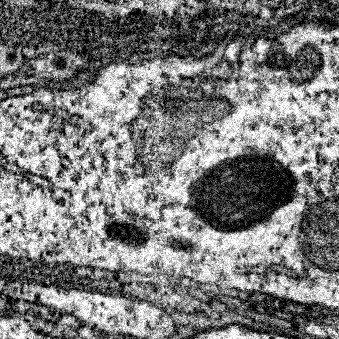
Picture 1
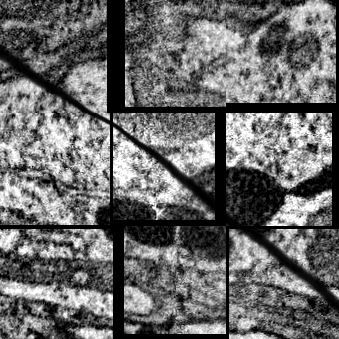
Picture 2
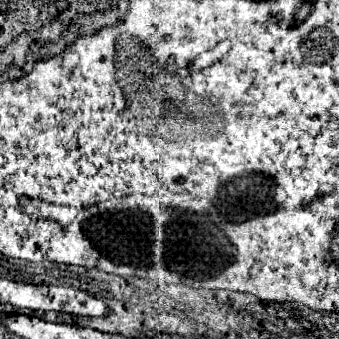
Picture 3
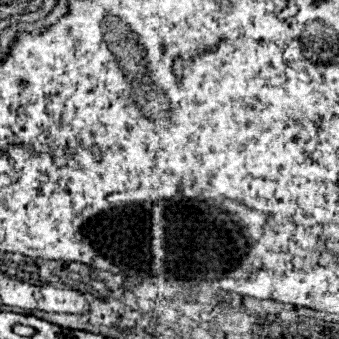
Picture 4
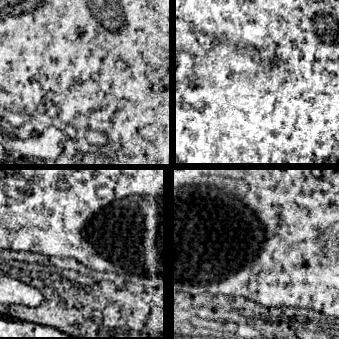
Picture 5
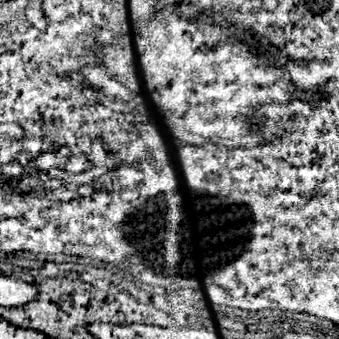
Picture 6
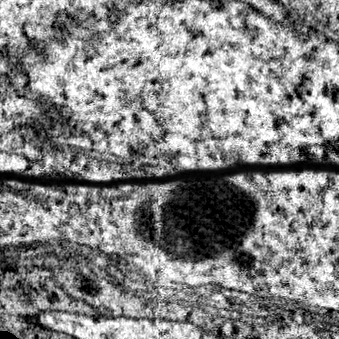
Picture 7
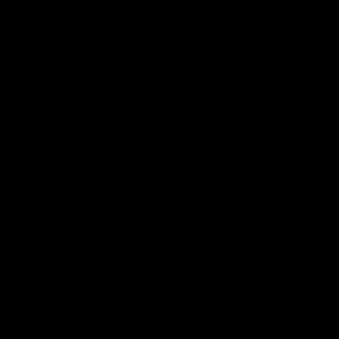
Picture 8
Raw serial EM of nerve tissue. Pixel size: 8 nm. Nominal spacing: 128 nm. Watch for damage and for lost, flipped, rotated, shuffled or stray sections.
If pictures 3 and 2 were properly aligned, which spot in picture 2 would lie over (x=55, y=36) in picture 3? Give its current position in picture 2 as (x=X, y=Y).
(x=38, y=47)

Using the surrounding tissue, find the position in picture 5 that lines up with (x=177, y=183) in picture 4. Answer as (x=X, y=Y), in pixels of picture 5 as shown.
(x=181, y=183)

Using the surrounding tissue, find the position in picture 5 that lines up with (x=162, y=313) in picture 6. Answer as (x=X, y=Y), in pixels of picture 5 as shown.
(x=143, y=312)

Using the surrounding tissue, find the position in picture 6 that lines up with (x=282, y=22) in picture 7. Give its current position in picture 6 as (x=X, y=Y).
(x=270, y=12)

